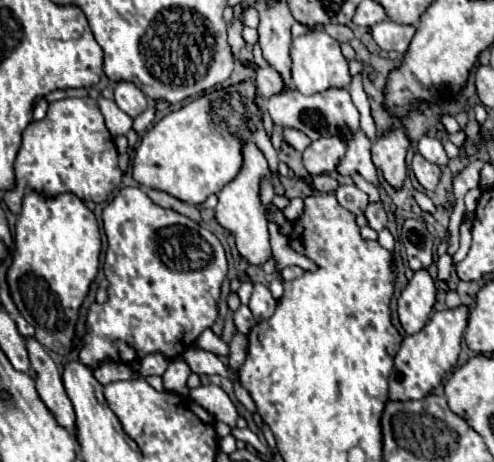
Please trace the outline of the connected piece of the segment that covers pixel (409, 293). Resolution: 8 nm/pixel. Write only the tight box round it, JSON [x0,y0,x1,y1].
[399,271,435,335]

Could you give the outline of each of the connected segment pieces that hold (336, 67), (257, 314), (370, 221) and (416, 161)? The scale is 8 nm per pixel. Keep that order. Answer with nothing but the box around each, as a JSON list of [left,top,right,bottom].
[[291,31,351,95],[249,283,277,321],[365,203,387,233],[413,153,441,189]]

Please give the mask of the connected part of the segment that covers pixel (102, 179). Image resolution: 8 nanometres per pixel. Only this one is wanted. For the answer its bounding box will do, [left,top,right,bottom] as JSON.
[5,99,121,213]

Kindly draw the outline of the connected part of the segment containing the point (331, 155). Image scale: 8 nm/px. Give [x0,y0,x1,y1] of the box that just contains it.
[303,135,347,175]

